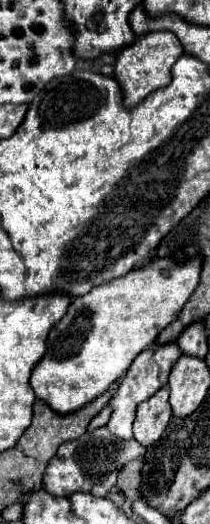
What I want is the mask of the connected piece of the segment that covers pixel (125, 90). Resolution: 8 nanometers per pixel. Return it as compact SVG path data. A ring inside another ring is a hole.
M149 32L139 36L127 50L121 50L115 62L115 80L119 82L127 110L137 106L147 94L165 88L171 82L171 66L183 54L183 46L171 32Z

